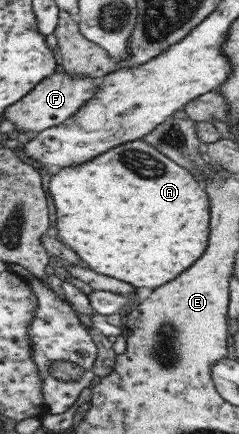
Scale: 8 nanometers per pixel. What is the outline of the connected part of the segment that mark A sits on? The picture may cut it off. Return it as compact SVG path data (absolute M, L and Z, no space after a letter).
M140 139L115 146L90 162L84 162L84 166L54 170L49 178L48 194L54 204L56 234L60 240L64 240L88 270L132 287L155 289L163 286L198 260L206 248L209 200L206 200L202 184L185 168L164 158Z

